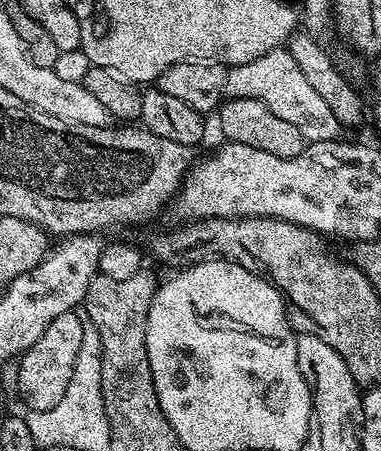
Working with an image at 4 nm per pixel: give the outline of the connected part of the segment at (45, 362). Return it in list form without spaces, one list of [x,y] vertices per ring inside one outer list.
[[[71,312],[59,315],[59,319],[51,319],[47,331],[43,331],[43,335],[39,335],[39,339],[35,339],[33,346],[16,362],[17,389],[25,400],[26,410],[51,411],[51,407],[63,399],[79,359],[79,347],[83,344],[83,320],[77,316],[76,312]]]

